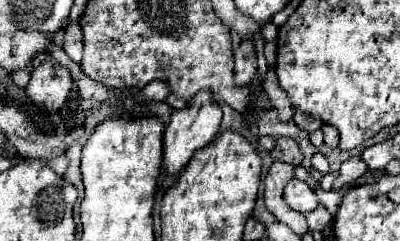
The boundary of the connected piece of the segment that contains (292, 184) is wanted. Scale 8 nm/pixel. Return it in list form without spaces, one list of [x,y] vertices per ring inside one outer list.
[[[292,178],[284,186],[284,202],[296,212],[310,212],[310,210],[314,210],[318,206],[314,190],[306,182],[302,182],[298,178]]]

